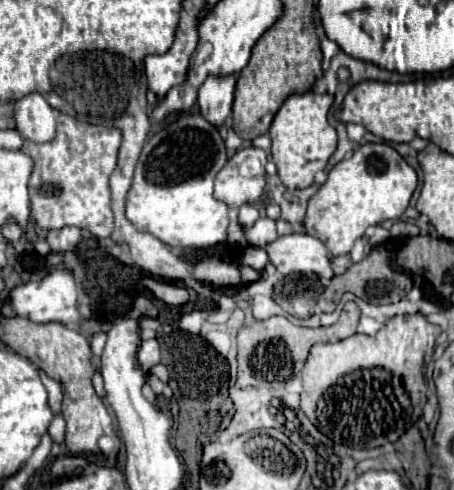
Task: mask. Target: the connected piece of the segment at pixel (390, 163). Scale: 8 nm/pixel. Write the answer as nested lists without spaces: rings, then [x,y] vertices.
[[[365,143],[351,157],[339,161],[327,175],[327,181],[309,199],[303,219],[305,231],[321,239],[337,257],[347,255],[355,239],[363,237],[365,229],[387,219],[399,219],[417,187],[415,169],[387,143]]]

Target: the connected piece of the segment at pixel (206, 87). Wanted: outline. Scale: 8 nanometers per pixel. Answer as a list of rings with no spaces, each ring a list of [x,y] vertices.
[[[235,75],[217,79],[207,77],[207,81],[199,89],[199,109],[201,115],[213,125],[221,127],[233,111],[233,89],[235,89]]]

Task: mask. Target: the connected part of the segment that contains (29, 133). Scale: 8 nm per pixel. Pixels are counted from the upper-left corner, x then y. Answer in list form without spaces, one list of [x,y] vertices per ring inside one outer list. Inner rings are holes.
[[[29,93],[13,101],[13,119],[15,131],[23,139],[45,143],[55,137],[55,111],[39,93]]]

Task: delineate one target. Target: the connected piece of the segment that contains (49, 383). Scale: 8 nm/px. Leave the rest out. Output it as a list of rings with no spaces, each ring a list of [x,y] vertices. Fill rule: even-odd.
[[[39,369],[39,377],[41,377],[41,381],[43,381],[45,389],[49,391],[49,405],[51,405],[51,411],[53,411],[53,413],[59,413],[59,411],[61,411],[61,404],[63,400],[61,385],[59,385],[57,381],[49,379],[49,377],[45,375],[45,371],[41,371],[41,369]]]

